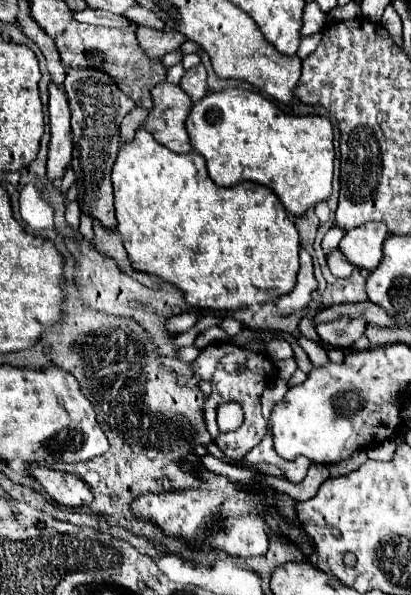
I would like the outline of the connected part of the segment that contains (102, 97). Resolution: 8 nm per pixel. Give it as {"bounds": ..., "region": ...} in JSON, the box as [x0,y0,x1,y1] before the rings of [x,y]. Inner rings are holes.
{"bounds":[63,67,135,231],"region":[[[95,67],[69,69],[63,83],[71,105],[71,129],[73,129],[73,161],[77,185],[77,203],[81,213],[99,221],[107,231],[117,229],[113,213],[113,189],[111,189],[111,169],[119,151],[119,125],[123,117],[135,107],[135,103],[121,93],[117,81]]]}

